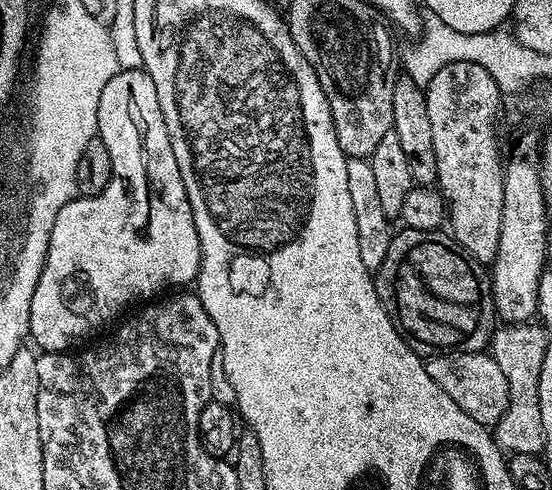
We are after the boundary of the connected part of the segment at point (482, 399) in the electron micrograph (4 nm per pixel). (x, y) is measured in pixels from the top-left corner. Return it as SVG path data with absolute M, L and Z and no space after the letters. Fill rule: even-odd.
M489 353L433 355L425 366L430 378L468 415L489 428L500 422L509 406L509 384Z

